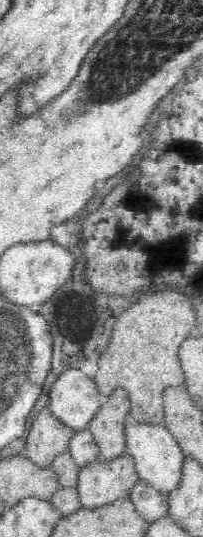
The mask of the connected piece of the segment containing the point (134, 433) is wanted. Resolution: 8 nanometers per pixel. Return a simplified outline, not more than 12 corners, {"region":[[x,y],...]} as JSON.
{"region":[[128,419],[138,478],[164,494],[186,456],[162,423]]}

